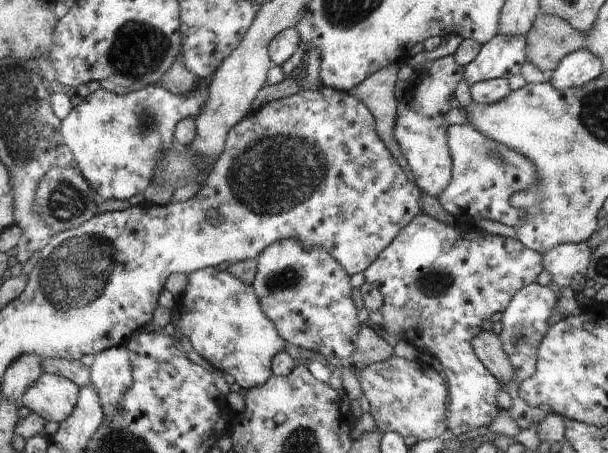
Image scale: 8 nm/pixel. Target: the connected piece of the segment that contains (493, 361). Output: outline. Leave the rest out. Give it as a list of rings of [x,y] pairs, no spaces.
[[[492,331],[482,332],[472,343],[481,364],[493,374],[502,386],[509,384],[515,374],[514,368],[506,354],[499,336]]]

